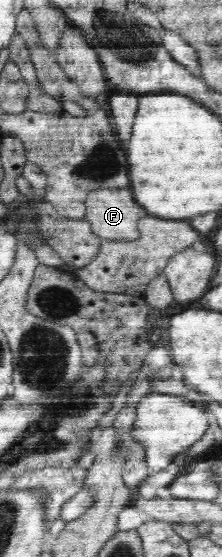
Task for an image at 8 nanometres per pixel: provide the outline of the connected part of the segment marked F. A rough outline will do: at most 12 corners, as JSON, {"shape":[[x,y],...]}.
{"shape":[[129,189],[87,195],[85,223],[102,240],[136,240],[147,217]]}

